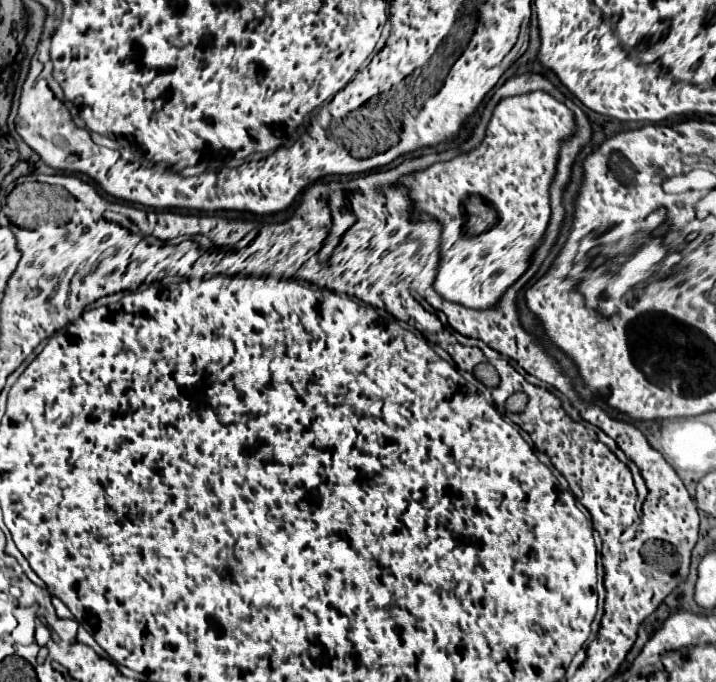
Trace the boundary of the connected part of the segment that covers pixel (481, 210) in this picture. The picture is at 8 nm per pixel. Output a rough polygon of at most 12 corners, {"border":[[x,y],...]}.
{"border":[[502,99],[404,179],[442,223],[434,289],[490,309],[528,269],[572,111]]}

